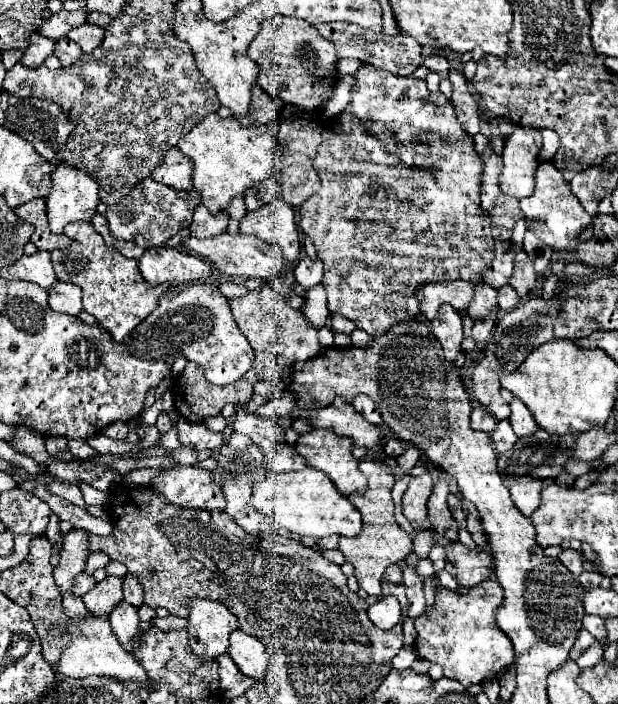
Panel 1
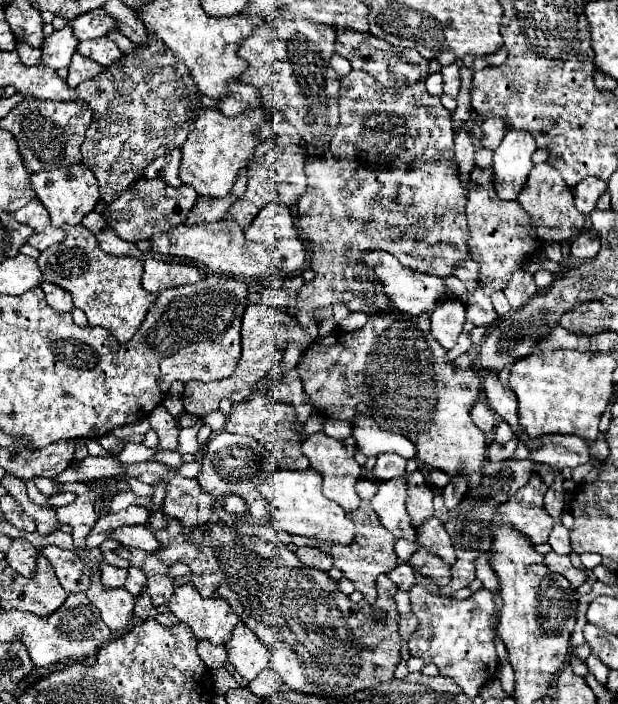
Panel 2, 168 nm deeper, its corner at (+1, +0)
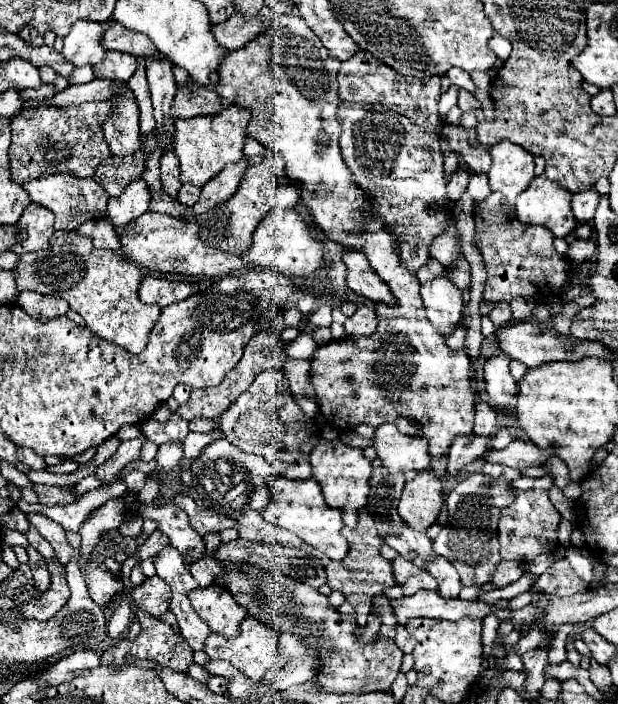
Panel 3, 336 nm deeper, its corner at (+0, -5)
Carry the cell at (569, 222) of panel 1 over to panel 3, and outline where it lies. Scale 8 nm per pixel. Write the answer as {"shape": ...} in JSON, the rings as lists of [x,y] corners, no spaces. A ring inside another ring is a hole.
{"shape":[[[538,175],[532,179],[530,187],[518,195],[516,215],[522,223],[544,225],[554,237],[566,237],[576,227],[570,199],[570,191],[556,181],[550,181],[546,175]]]}

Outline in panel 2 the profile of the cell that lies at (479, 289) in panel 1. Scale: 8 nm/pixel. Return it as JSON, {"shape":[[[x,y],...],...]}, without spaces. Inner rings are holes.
{"shape":[[[469,258],[469,262],[465,262],[465,266],[461,266],[457,270],[455,276],[465,284],[467,292],[475,292],[477,290],[477,286],[479,286],[479,266],[473,264],[471,258]]]}

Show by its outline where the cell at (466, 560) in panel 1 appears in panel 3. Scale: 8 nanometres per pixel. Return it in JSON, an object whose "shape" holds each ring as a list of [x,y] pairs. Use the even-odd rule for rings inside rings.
{"shape":[[[396,557],[392,561],[392,571],[394,571],[396,585],[402,587],[404,595],[414,595],[420,589],[434,591],[438,587],[436,579],[432,579],[432,575],[426,569],[416,567],[414,563],[410,563],[404,557]]]}

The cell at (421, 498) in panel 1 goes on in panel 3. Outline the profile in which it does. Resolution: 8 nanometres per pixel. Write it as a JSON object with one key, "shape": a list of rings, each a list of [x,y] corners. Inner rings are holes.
{"shape":[[[412,479],[402,491],[398,503],[398,515],[416,531],[426,531],[430,525],[436,523],[442,499],[438,503],[434,481],[438,479]]]}

